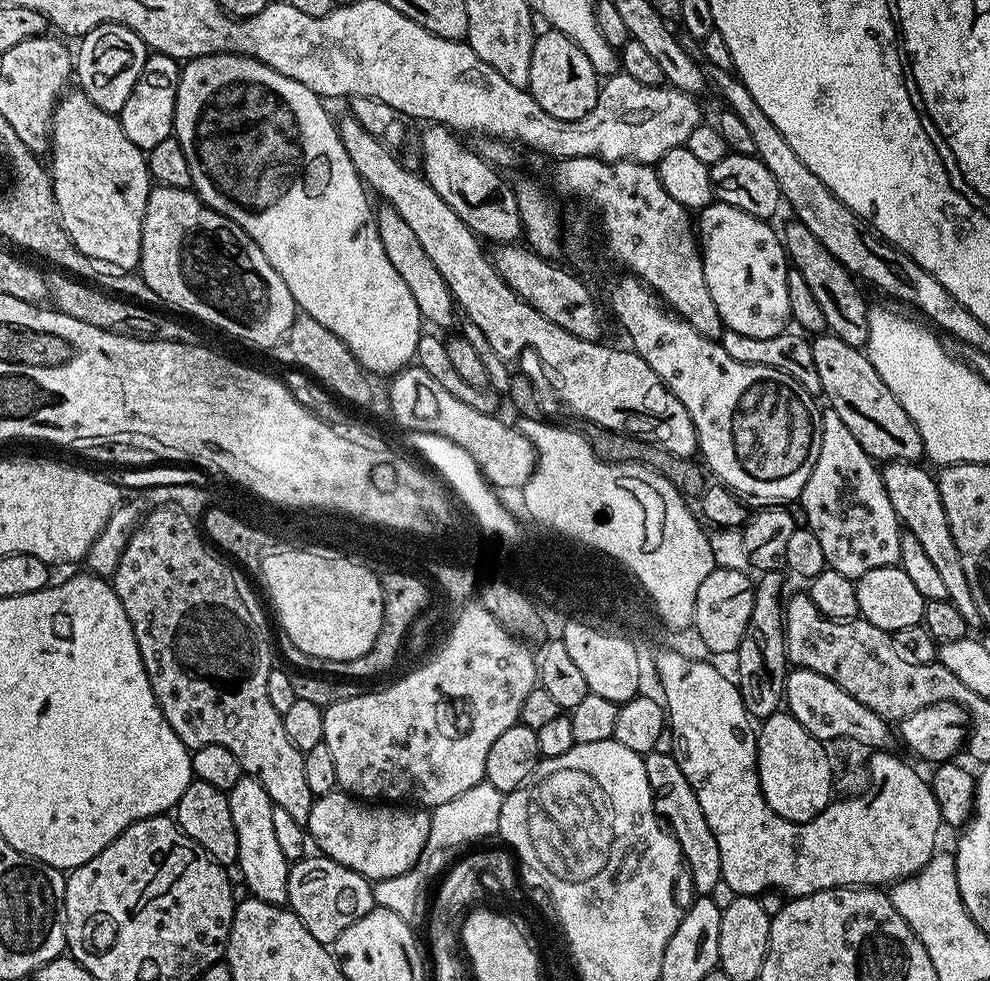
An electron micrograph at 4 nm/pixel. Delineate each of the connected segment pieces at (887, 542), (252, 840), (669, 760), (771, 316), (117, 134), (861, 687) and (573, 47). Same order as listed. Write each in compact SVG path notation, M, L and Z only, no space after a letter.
M825 407L820 417L822 422L822 446L818 450L818 462L814 462L814 470L810 470L810 478L806 478L806 486L798 501L804 507L807 527L818 538L822 546L822 554L827 567L838 570L838 574L846 574L853 578L864 576L875 568L891 568L900 563L900 533L902 525L896 516L894 506L890 506L890 498L884 489L884 478L877 461L858 446L858 438L850 434L846 422L838 418L833 408Z
M243 775L238 782L234 782L226 795L230 802L230 818L234 818L234 830L238 834L236 864L244 875L243 886L255 899L287 905L290 861L278 846L274 830L274 805L270 794L262 790L262 782L258 782L253 776Z
M649 752L644 756L644 765L656 815L676 837L683 863L686 865L686 876L692 879L692 884L700 891L697 893L701 897L711 897L722 874L722 854L718 854L718 842L714 842L714 834L706 822L706 814L702 814L702 806L698 806L696 791L690 786L686 774L682 774L672 753Z
M719 202L710 203L698 212L698 243L704 257L710 298L714 298L714 306L718 306L725 329L746 334L746 338L774 338L790 324L790 294L786 290L790 261L781 237L772 226L767 220L759 220L734 206Z
M68 90L61 96L56 104L56 113L52 115L52 147L50 149L50 175L52 178L52 189L54 190L54 198L56 199L56 210L60 213L60 221L66 230L66 234L74 242L74 246L78 246L78 250L82 250L82 254L86 254L90 258L98 258L102 262L106 262L111 268L122 272L131 272L139 269L140 255L142 254L142 226L144 225L144 215L146 214L146 204L148 196L152 193L154 181L148 174L148 161L145 153L138 147L134 146L134 142L130 142L130 138L126 138L126 134L122 130L119 119L113 113L102 110L98 106L94 106L94 102L90 102L90 98L82 91Z
M806 594L787 597L784 604L784 644L788 647L788 663L797 668L809 668L842 686L850 698L858 698L862 706L874 710L882 719L899 722L906 714L914 714L914 710L922 710L922 706L934 706L934 702L957 702L960 683L946 666L939 662L934 664L915 664L902 662L902 658L894 650L892 637L887 632L878 630L863 618L855 620L831 620L826 618L814 606L814 602Z
M544 30L537 35L534 42L534 54L530 54L530 82L528 93L546 110L546 114L554 114L554 118L577 120L586 118L590 110L598 102L598 94L602 83L594 66L590 66L590 58L582 54L582 50L566 34L555 30Z

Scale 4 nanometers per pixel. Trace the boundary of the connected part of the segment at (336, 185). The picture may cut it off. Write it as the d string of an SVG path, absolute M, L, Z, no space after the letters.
M227 54L203 56L197 60L187 61L183 65L178 82L174 135L186 154L186 162L190 162L192 188L200 197L200 201L206 206L210 206L218 214L238 222L238 226L242 226L246 230L246 234L250 234L250 238L259 246L262 254L266 254L266 262L270 262L270 266L274 266L274 270L278 270L282 282L286 282L297 309L309 321L322 322L322 326L326 326L328 332L338 334L338 338L351 348L361 366L369 373L395 374L415 357L416 347L422 335L422 329L420 329L422 317L414 302L414 294L410 294L410 286L406 286L406 282L402 282L402 274L398 274L398 270L394 270L394 266L390 266L390 258L386 258L386 250L382 250L382 238L378 234L374 204L368 201L369 193L366 191L366 185L354 170L354 162L350 162L350 154L346 154L346 146L342 146L337 121L334 116L332 120L331 114L324 109L324 104L325 101L316 96L314 90L306 90L306 86L302 86L302 82L294 82L294 78L286 78L286 74L278 74L278 70L249 56Z

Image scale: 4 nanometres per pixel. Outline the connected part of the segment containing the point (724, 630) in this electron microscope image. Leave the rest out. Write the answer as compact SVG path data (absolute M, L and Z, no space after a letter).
M717 566L710 574L706 574L702 586L698 586L692 619L694 632L700 635L701 642L712 652L735 653L746 634L746 626L750 622L750 610L754 610L756 586L753 577L748 577L749 573L741 568Z

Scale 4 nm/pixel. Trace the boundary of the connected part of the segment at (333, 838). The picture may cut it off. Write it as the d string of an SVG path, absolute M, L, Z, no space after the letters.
M337 790L313 799L306 832L311 843L313 840L323 855L375 882L401 876L403 872L411 872L419 865L416 863L420 855L425 855L428 847L431 821L431 815L420 806L373 806L343 790Z

